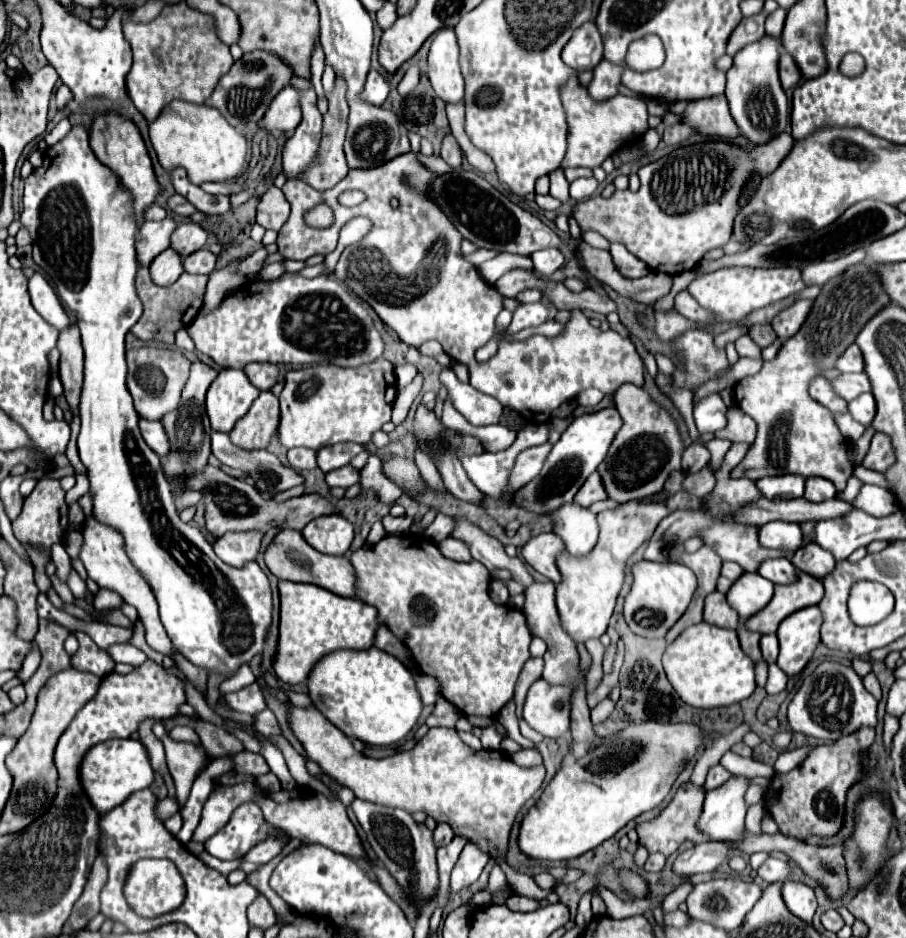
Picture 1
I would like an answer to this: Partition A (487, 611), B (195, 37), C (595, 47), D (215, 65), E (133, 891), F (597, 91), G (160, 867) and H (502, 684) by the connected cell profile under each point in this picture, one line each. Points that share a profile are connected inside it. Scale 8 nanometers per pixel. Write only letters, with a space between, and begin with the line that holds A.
A H
B D
C
E G
F

